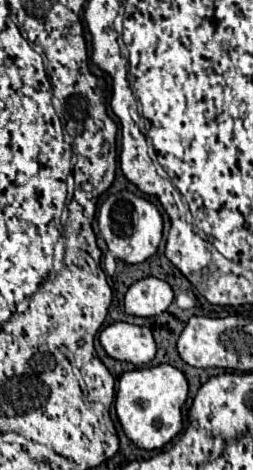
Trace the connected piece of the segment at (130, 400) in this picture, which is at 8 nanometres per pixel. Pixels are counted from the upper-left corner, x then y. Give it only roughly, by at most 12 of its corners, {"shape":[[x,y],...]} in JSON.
{"shape":[[164,363],[120,377],[116,415],[140,449],[182,427],[188,379]]}

